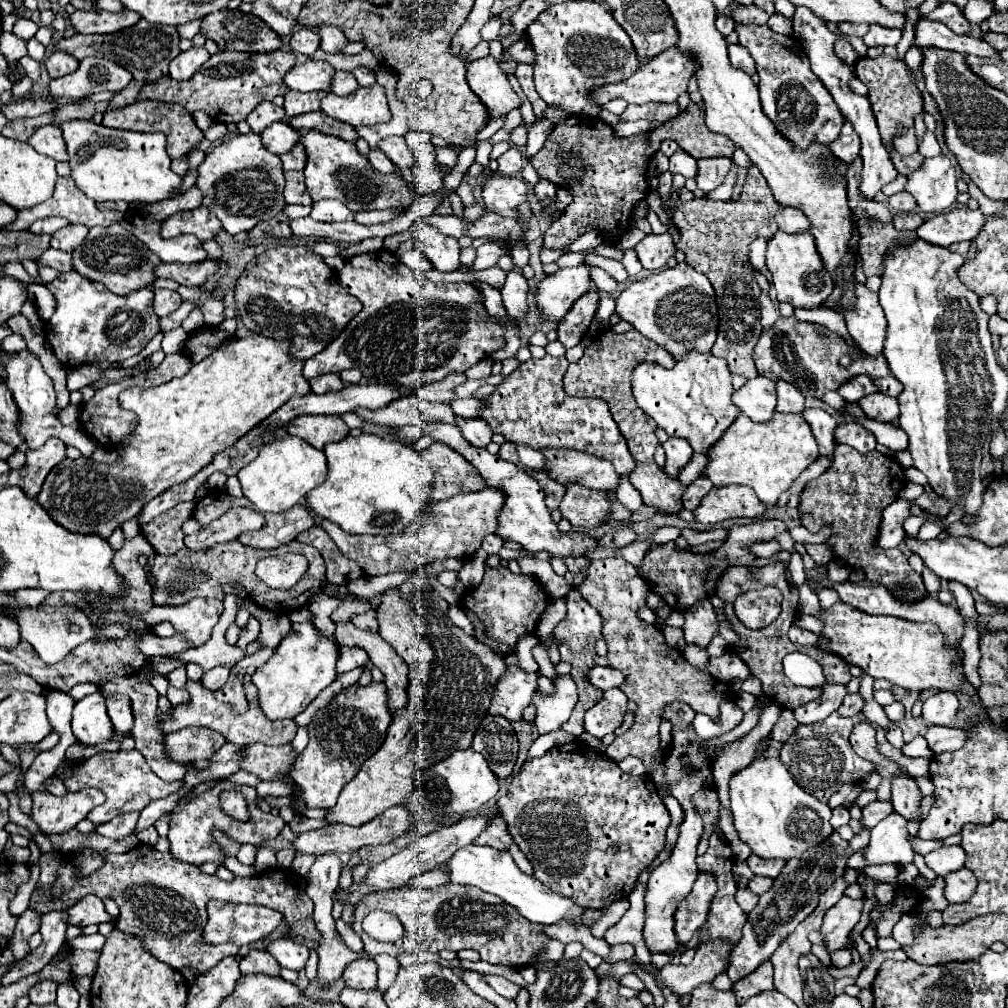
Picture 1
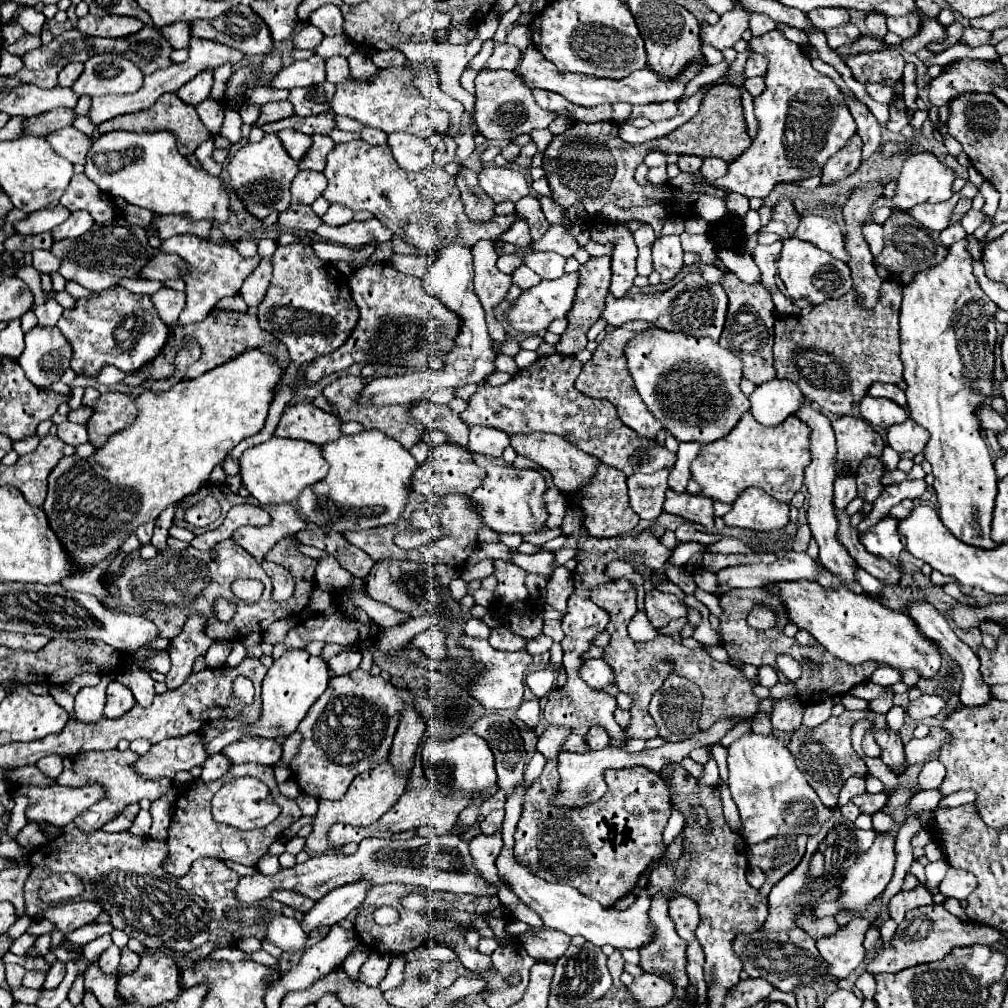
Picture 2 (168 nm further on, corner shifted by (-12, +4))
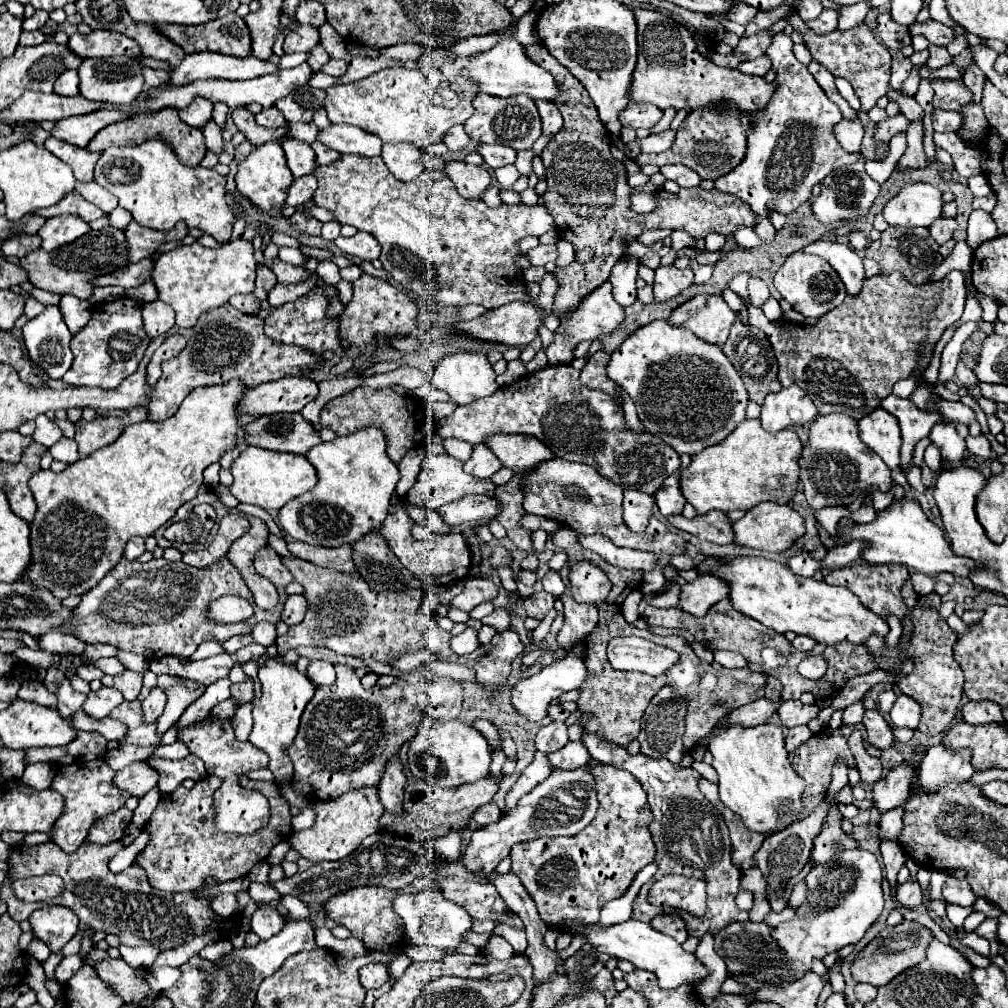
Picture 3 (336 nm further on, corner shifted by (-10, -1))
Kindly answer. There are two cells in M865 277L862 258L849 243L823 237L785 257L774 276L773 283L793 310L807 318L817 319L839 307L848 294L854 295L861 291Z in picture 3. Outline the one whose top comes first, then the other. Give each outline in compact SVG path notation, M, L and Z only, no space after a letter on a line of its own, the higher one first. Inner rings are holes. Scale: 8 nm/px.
M835 238L815 240L803 246L806 254L822 256L837 271L847 293L854 295L862 289L865 281L865 271L862 258L847 242L836 242Z
M798 250L785 257L774 276L774 287L793 307L793 310L806 316L814 318L824 316L826 312L831 312L839 307L847 298L848 293L845 284L842 284L837 271L822 256L806 254L805 251Z

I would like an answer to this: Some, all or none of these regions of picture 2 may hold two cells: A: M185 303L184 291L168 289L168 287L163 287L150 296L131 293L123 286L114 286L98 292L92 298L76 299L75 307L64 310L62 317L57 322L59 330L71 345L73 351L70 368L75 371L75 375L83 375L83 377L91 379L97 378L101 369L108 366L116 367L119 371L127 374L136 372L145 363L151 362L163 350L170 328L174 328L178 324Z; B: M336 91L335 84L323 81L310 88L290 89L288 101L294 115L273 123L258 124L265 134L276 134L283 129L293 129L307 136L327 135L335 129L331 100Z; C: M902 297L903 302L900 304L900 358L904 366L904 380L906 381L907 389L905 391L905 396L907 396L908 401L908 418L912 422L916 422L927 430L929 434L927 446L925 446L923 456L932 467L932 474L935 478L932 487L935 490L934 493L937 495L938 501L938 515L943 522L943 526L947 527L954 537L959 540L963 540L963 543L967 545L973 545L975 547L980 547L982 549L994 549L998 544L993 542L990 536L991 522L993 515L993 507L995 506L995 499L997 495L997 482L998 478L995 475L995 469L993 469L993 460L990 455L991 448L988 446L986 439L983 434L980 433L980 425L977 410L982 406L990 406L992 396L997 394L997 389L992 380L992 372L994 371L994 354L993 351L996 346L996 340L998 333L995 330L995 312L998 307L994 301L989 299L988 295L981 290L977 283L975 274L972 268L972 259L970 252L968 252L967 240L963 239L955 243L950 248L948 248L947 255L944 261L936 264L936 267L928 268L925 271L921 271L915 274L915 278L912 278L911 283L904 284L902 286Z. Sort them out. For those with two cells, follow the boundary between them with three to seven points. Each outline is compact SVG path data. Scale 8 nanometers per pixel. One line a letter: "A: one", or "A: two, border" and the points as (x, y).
A: two, border (150, 296), (156, 314), (169, 328)
B: two, border (331, 112), (322, 112), (308, 116), (294, 115)
C: one

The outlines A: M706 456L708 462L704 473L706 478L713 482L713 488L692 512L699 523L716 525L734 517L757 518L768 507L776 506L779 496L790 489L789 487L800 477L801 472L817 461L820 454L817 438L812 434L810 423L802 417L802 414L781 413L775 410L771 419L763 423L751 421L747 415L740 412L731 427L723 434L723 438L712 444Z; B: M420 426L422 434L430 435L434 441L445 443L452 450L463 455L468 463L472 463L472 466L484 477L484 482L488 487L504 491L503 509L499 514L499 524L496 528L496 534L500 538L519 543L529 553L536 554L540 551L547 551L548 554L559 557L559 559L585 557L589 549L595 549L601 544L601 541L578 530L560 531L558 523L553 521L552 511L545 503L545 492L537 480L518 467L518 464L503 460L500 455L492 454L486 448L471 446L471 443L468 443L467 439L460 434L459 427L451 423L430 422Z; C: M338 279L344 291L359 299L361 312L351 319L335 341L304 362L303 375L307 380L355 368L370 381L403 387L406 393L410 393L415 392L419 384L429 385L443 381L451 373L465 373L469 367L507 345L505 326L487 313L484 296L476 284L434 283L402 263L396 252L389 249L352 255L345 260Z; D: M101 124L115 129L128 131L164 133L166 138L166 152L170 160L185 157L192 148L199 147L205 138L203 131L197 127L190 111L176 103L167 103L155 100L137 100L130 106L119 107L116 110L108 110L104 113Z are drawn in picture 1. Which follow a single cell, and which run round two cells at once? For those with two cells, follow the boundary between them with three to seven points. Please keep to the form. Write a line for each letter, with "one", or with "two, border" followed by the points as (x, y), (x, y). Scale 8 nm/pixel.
A: two, border (713, 486), (724, 486), (734, 483), (746, 485), (767, 508)
B: one
C: one
D: one

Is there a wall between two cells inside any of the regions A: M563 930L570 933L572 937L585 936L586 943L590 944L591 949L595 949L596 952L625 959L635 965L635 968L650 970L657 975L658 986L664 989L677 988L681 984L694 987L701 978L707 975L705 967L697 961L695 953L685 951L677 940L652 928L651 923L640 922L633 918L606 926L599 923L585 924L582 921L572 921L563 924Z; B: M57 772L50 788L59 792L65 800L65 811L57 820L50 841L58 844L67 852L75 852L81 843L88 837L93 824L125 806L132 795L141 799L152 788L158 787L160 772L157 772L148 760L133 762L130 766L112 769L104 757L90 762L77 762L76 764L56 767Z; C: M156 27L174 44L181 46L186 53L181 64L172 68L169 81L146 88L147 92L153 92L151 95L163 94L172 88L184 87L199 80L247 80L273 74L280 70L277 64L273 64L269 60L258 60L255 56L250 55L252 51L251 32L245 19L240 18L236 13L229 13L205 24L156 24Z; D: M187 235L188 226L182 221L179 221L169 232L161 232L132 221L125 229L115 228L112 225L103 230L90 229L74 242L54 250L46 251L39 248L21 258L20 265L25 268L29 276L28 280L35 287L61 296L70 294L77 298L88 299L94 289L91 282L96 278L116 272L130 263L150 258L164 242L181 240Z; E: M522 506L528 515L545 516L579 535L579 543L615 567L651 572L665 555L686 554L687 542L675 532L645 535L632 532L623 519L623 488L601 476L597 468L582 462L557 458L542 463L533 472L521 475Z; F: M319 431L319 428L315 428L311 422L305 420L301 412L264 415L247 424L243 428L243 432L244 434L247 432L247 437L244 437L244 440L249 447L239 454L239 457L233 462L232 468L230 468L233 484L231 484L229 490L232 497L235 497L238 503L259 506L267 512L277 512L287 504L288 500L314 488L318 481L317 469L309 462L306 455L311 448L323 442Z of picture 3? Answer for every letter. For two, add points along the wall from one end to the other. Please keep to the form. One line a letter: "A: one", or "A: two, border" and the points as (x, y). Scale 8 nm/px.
A: one
B: two, border (117, 769), (112, 780), (131, 795)
C: two, border (186, 53), (212, 50), (238, 57), (250, 55)
D: two, border (124, 229), (124, 235), (127, 239), (127, 258), (130, 262)
E: two, border (580, 535), (602, 534), (616, 545), (651, 551), (658, 559)
F: two, border (249, 446), (256, 445), (271, 450), (305, 455)

